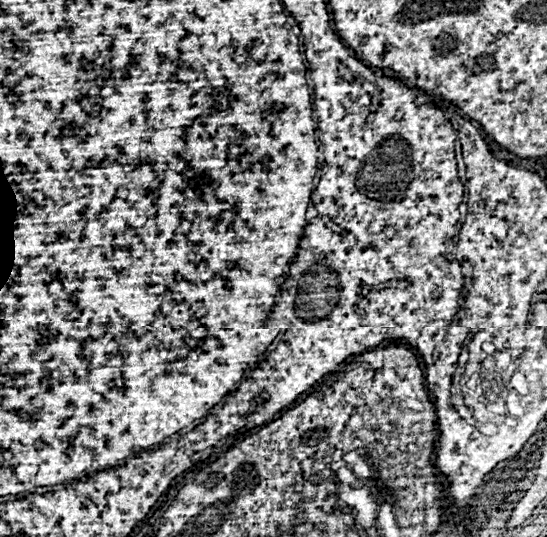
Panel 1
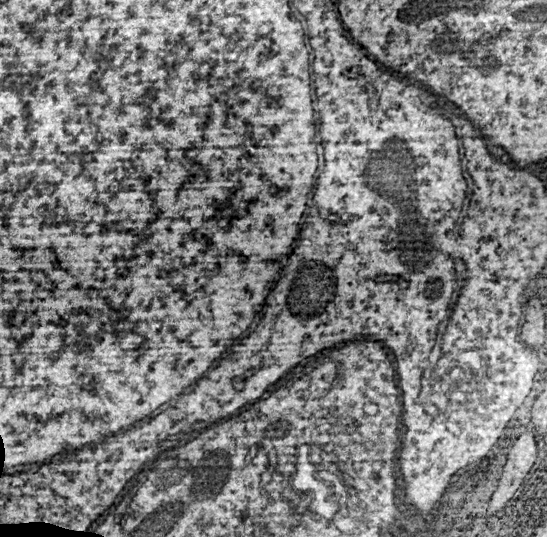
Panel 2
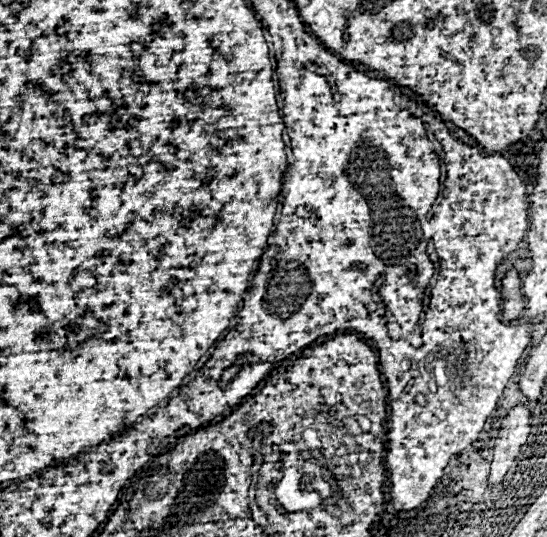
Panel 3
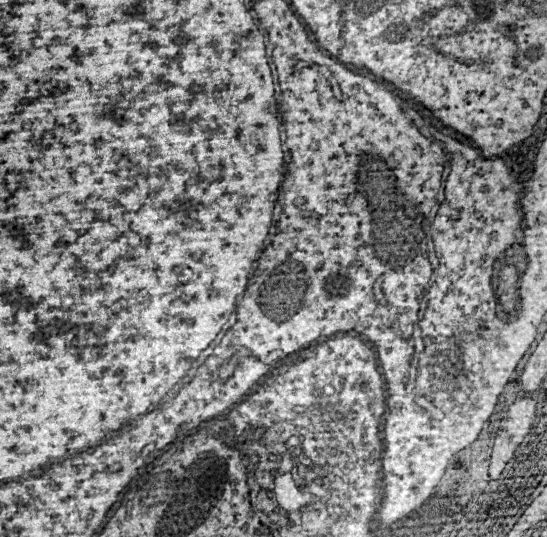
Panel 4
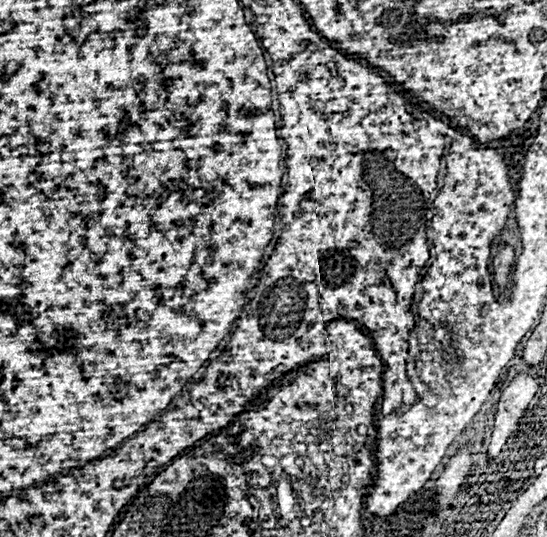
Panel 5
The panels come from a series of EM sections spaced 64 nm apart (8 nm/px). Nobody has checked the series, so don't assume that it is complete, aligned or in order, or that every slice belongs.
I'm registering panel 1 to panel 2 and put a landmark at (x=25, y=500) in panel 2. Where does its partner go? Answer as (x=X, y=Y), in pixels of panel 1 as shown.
(x=58, y=518)

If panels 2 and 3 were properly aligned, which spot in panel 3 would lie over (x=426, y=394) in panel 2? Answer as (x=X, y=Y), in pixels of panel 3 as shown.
(x=412, y=382)

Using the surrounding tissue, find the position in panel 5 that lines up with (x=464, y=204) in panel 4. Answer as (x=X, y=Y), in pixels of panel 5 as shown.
(x=462, y=188)

